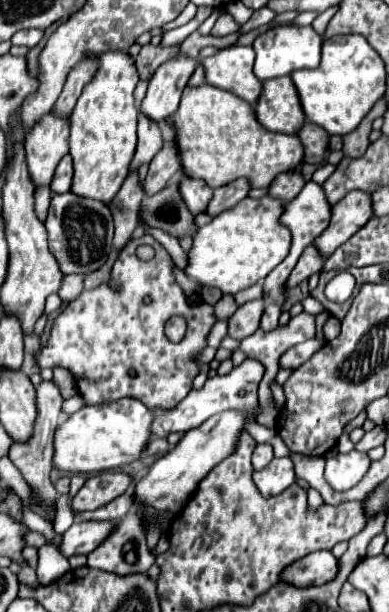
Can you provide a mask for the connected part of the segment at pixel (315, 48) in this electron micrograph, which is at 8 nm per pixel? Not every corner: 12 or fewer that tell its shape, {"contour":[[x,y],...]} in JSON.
{"contour":[[312,27],[258,35],[260,81],[318,67],[322,37]]}

